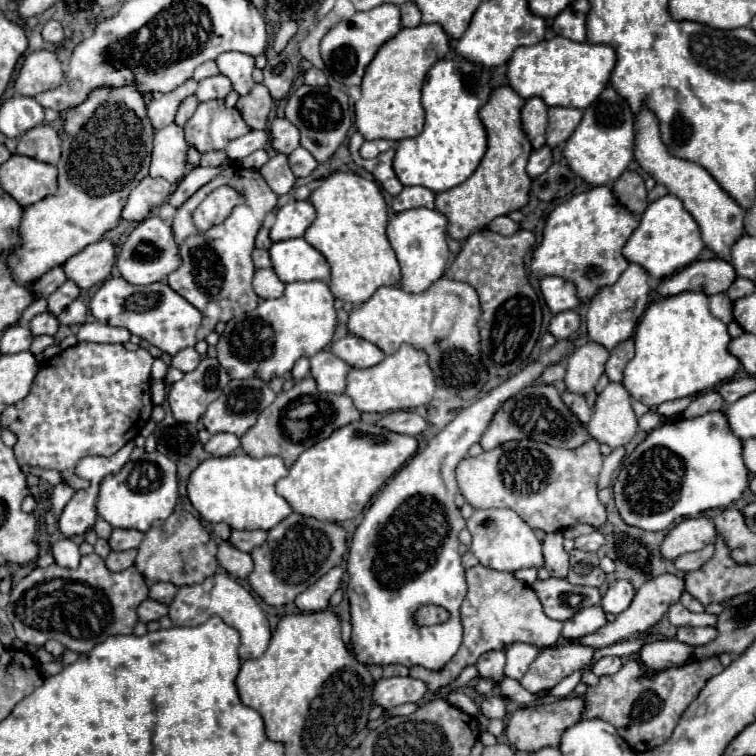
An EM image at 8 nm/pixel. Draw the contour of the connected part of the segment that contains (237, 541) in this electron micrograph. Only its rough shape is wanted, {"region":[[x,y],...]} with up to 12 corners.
{"region":[[232,530],[230,544],[242,552],[264,544],[266,532]]}

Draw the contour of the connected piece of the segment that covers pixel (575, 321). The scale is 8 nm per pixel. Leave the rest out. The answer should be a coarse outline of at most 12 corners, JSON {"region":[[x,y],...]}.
{"region":[[576,310],[560,312],[550,322],[550,332],[562,340],[572,338],[580,326]]}

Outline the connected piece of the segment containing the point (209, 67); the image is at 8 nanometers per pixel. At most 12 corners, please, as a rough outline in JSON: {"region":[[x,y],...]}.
{"region":[[212,60],[196,68],[194,80],[218,74],[218,68]]}

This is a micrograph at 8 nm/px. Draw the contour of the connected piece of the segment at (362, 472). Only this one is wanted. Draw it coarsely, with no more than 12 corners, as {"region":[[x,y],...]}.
{"region":[[358,420],[304,450],[276,492],[344,522],[418,452]]}

